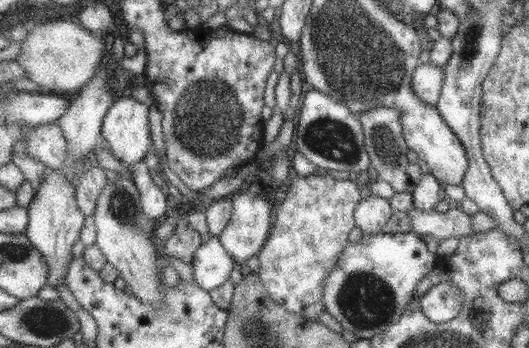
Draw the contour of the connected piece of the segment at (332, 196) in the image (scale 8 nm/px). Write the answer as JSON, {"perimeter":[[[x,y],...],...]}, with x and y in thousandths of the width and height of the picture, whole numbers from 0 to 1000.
{"perimeter":[[[603,494],[578,506],[558,503],[552,520],[548,520],[533,549],[529,572],[524,580],[527,606],[522,618],[520,655],[514,661],[512,687],[507,690],[507,701],[490,730],[490,741],[493,744],[491,796],[495,796],[499,816],[505,822],[507,839],[522,859],[522,865],[526,865],[526,871],[529,871],[529,876],[537,879],[537,888],[543,894],[573,908],[578,920],[586,922],[601,922],[605,899],[612,899],[612,894],[616,894],[616,879],[612,876],[612,830],[618,828],[620,793],[631,782],[631,770],[635,770],[635,759],[639,759],[643,730],[647,730],[650,713],[658,707],[658,675],[662,675],[662,664],[671,652],[669,603],[677,595],[677,586],[684,572],[684,560],[681,560],[681,537],[682,526],[673,509],[641,520],[620,497]]]}

